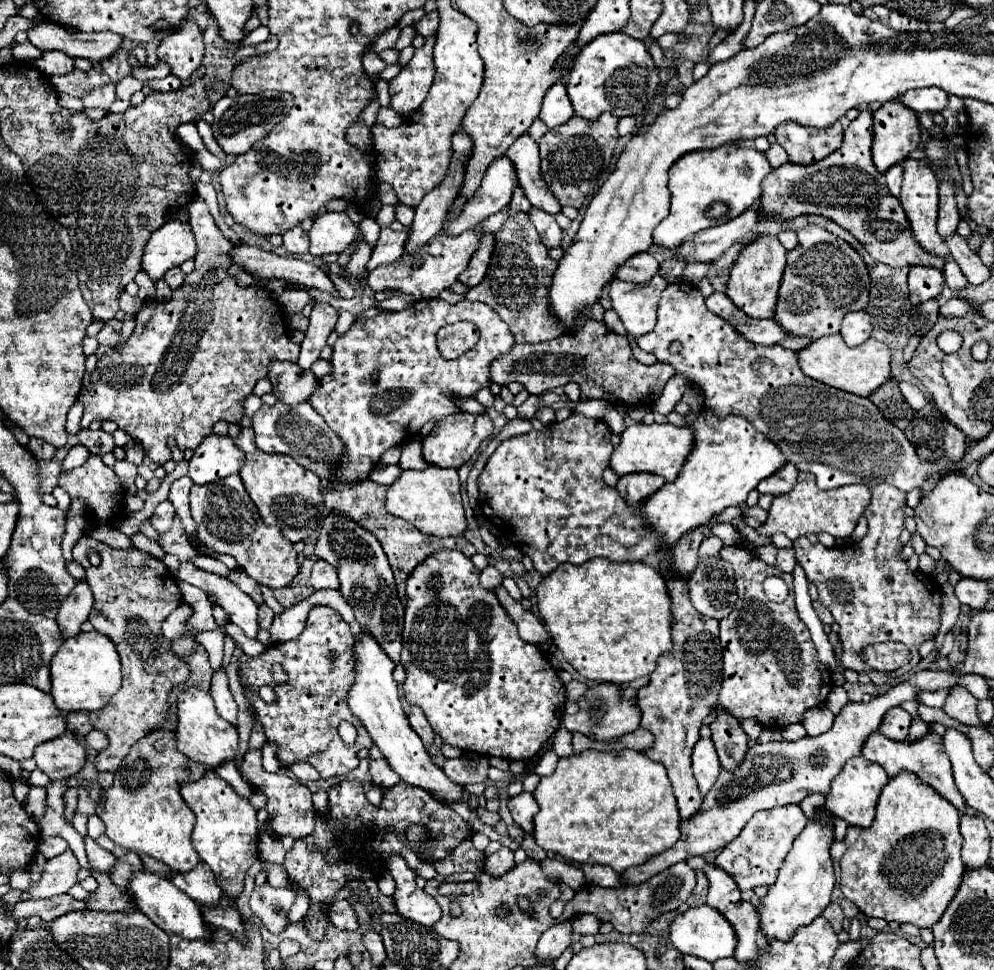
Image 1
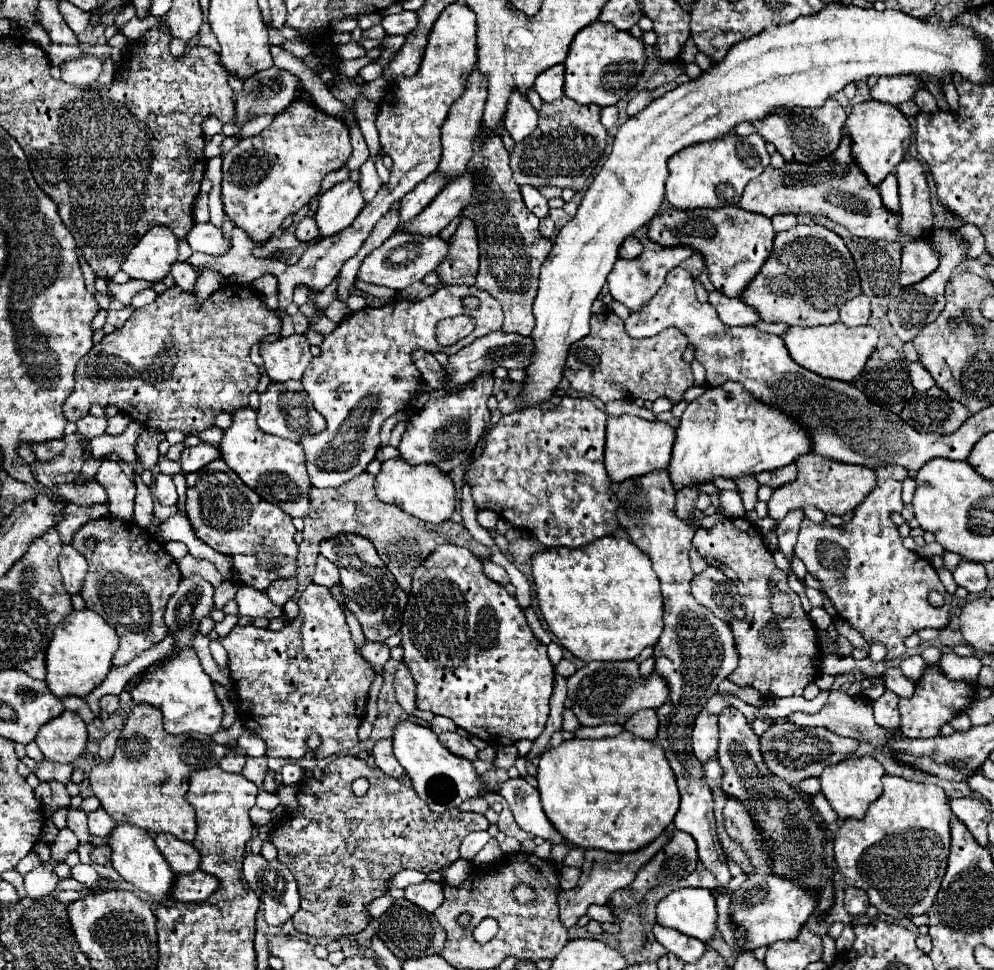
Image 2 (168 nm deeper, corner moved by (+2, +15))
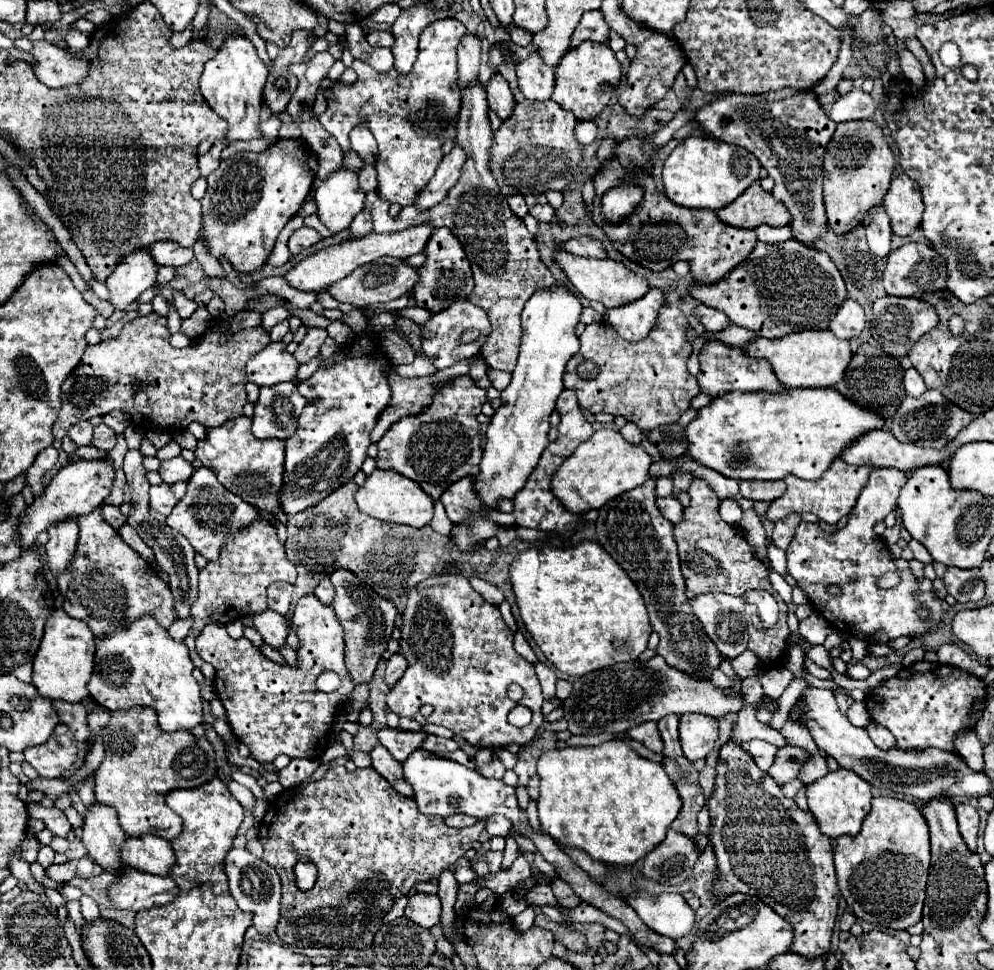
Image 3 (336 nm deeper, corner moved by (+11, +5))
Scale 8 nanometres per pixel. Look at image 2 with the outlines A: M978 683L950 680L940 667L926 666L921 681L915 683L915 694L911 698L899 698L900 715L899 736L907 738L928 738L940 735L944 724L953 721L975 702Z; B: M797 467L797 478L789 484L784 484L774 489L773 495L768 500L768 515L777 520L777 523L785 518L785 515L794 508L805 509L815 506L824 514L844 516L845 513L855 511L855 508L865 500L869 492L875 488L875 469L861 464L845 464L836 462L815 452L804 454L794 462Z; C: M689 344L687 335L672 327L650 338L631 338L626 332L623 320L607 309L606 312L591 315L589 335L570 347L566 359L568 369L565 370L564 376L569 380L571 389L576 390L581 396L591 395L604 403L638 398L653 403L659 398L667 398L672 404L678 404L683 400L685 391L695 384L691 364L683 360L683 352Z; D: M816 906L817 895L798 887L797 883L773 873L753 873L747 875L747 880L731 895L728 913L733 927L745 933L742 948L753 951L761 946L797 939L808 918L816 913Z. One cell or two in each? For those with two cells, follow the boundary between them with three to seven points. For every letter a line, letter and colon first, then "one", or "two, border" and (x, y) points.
A: one
B: one
C: one
D: one

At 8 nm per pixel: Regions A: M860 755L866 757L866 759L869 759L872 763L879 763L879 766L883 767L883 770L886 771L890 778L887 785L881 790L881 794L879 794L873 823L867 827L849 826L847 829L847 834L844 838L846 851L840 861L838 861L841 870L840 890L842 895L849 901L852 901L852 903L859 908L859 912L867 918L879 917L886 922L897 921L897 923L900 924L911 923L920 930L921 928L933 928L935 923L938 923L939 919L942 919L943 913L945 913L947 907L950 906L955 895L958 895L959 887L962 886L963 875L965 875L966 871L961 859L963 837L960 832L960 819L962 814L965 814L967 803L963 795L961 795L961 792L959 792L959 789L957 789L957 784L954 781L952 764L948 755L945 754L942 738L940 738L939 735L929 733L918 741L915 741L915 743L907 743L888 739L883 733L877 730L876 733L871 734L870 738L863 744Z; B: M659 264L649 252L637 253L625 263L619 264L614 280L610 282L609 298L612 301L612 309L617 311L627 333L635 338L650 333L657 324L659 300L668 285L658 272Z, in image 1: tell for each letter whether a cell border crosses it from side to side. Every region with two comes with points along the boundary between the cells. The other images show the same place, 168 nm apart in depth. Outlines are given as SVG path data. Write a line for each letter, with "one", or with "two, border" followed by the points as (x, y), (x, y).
A: two, border (890, 778), (902, 769), (910, 770), (962, 813)
B: two, border (657, 271), (648, 281), (642, 283), (614, 280)

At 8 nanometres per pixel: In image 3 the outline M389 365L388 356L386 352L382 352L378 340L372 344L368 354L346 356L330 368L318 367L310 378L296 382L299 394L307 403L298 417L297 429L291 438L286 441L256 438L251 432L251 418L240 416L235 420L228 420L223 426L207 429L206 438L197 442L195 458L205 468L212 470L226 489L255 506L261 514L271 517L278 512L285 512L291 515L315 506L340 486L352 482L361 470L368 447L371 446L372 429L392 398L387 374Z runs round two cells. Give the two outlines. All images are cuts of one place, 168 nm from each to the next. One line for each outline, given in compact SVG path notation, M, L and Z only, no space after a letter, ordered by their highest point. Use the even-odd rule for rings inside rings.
M378 340L372 344L368 354L346 356L330 368L318 367L310 378L296 382L299 394L307 403L298 417L296 432L285 441L285 471L279 498L281 510L285 514L297 514L315 506L340 486L352 482L356 473L361 470L368 447L371 446L372 429L392 398L387 374L389 365L388 356L386 352L382 352Z
M240 416L228 420L223 426L207 429L207 436L197 442L194 455L205 468L213 471L219 482L232 494L255 506L261 514L271 517L283 512L279 498L285 471L285 441L256 438L252 435L251 424L251 418Z

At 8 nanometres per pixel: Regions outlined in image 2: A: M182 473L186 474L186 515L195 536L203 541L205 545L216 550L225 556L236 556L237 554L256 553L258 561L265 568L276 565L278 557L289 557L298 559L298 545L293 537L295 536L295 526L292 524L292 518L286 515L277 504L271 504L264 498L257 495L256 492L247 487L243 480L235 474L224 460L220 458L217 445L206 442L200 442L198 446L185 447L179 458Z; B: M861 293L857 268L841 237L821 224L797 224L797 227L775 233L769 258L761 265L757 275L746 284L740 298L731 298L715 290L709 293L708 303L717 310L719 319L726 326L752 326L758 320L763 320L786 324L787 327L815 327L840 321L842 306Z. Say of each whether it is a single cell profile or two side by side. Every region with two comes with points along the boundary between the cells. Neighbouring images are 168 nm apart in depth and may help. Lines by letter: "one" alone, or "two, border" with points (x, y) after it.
A: two, border (219, 458), (209, 461), (199, 469), (186, 475)
B: two, border (740, 298), (751, 308), (760, 319)

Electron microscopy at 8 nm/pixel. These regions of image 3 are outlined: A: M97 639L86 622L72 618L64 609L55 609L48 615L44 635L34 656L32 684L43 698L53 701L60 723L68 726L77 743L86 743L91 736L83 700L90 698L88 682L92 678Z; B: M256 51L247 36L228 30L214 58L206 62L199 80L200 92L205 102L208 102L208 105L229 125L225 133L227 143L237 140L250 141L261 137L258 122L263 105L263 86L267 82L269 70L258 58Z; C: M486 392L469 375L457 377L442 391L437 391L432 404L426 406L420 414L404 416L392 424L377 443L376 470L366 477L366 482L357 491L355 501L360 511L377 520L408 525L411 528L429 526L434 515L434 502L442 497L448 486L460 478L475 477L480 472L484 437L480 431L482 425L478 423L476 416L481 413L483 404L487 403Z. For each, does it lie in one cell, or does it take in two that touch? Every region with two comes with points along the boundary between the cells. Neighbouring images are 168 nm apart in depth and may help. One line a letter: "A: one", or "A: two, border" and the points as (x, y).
A: two, border (53, 701), (62, 699), (68, 702), (82, 703)
B: one
C: two, border (376, 467), (388, 470), (393, 469), (410, 477), (435, 500)

